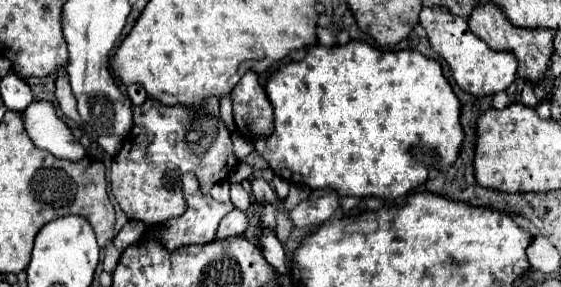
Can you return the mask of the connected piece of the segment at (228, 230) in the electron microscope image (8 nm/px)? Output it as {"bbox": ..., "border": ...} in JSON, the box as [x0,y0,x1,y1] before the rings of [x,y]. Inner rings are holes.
{"bbox":[216,209,248,239],"border":[[[232,209],[218,225],[218,233],[216,239],[226,239],[226,237],[234,237],[234,235],[242,235],[248,227],[248,215],[244,211]]]}

